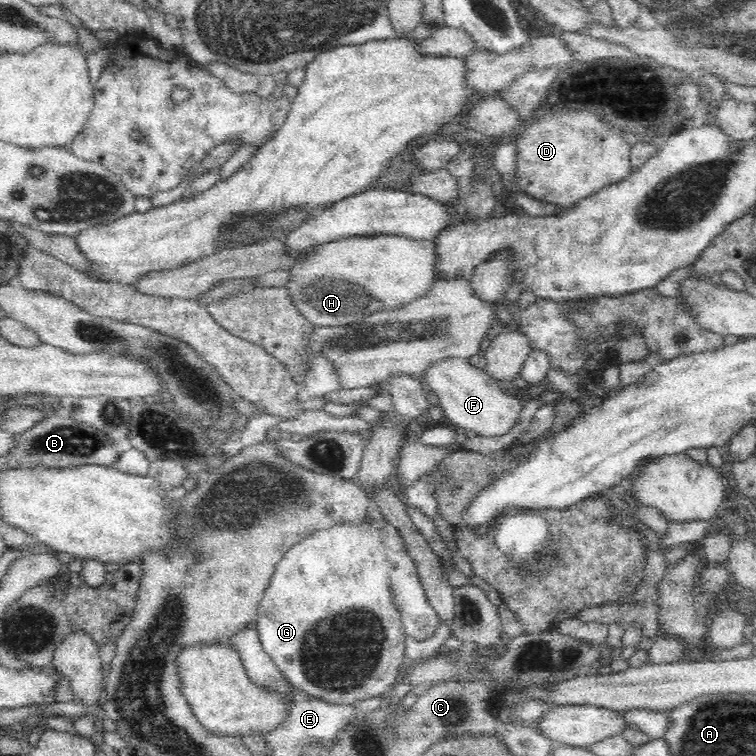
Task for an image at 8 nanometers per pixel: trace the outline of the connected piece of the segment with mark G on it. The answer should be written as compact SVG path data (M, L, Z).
M342 524L328 530L320 530L310 540L294 546L290 550L290 554L286 552L286 558L280 564L276 564L272 580L270 580L270 584L268 584L268 588L266 588L262 600L259 602L256 623L263 649L290 684L307 692L311 697L328 704L351 705L354 702L364 702L369 698L384 697L399 683L400 672L402 672L402 666L404 666L407 634L392 598L390 571L391 564L386 558L386 549L382 544L380 530L369 528L368 524L361 526Z

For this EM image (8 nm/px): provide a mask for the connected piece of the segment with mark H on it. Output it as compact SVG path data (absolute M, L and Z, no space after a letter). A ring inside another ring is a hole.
M394 234L388 236L366 236L344 238L318 245L304 260L300 260L292 270L291 281L284 287L298 311L316 326L344 326L361 322L368 314L382 310L400 308L428 294L436 282L436 241L412 240Z

